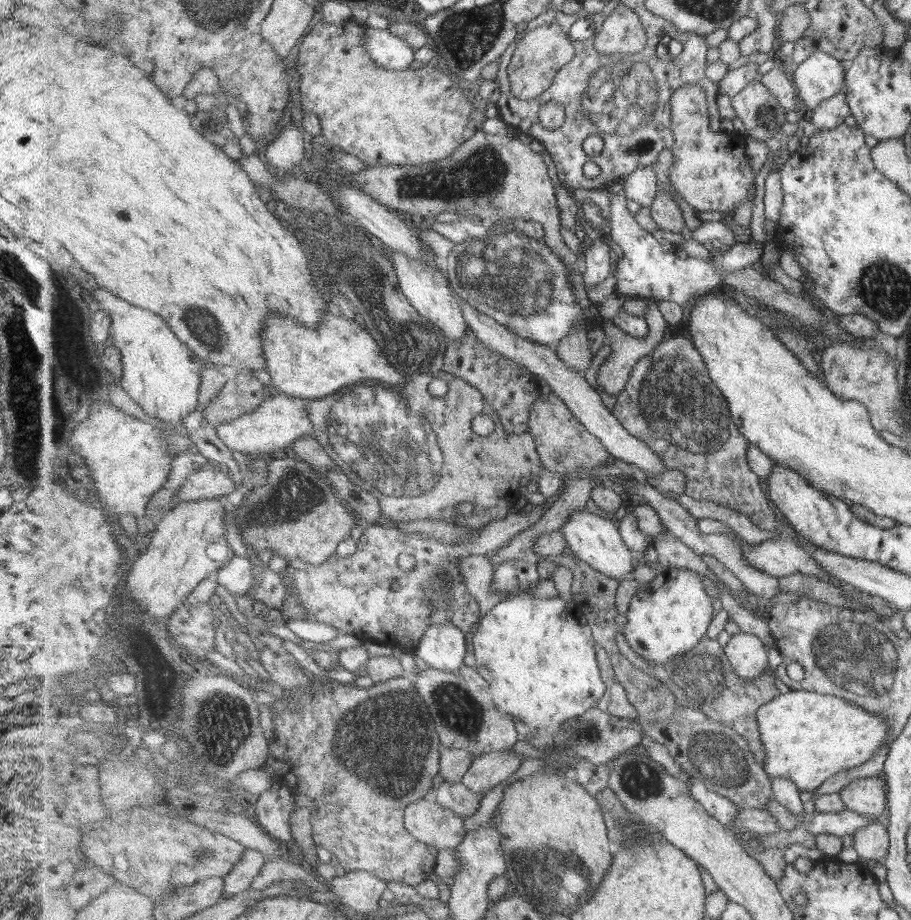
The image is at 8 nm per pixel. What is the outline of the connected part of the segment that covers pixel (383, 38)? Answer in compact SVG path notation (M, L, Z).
M365 25L365 48L373 60L382 67L391 70L404 71L409 69L415 60L415 48L408 40L401 40L391 30L371 28Z

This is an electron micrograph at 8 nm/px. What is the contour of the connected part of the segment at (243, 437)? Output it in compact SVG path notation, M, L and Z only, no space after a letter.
M268 391L261 404L251 413L223 426L217 426L217 436L229 449L240 453L267 455L277 450L287 450L303 436L314 435L312 418L307 410L307 399Z

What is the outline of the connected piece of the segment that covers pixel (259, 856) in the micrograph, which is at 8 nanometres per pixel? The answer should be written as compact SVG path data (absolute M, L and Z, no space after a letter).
M248 849L243 858L233 866L224 881L222 897L229 898L238 894L250 893L253 880L259 876L267 857L261 851Z

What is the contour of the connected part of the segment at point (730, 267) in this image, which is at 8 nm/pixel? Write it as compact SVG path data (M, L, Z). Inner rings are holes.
M615 182L611 188L610 217L608 232L615 237L623 249L622 258L616 263L617 282L614 291L623 300L631 297L643 297L654 301L671 301L677 304L687 304L692 299L710 294L711 288L721 286L722 279L726 274L742 270L745 260L749 264L756 262L762 255L762 244L748 238L744 246L739 243L729 248L724 248L720 257L712 260L701 260L699 258L679 258L675 252L669 252L659 244L655 234L645 230L635 216L630 212L630 202L625 195L623 183Z

